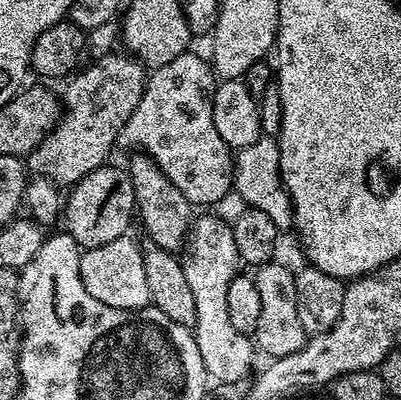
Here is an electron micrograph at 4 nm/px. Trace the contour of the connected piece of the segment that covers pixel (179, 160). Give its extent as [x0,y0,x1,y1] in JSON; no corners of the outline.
[117,53,235,205]

